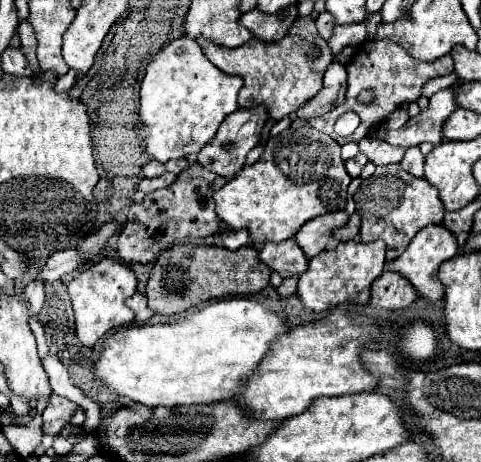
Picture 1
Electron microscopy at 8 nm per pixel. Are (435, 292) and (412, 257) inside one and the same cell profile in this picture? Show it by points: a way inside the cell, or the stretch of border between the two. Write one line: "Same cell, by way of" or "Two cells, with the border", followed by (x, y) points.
Same cell, by way of (423, 274)

